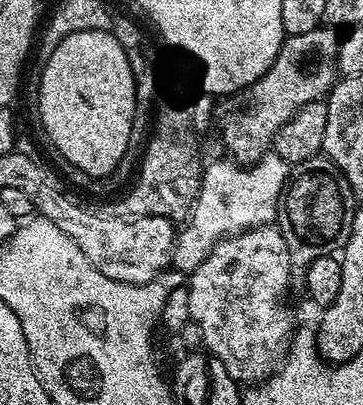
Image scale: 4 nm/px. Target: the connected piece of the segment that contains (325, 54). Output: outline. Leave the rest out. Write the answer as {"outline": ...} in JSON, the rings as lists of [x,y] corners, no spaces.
{"outline":[[[322,24],[303,36],[288,36],[281,43],[276,60],[267,68],[259,85],[254,84],[242,92],[232,95],[232,106],[246,105],[258,100],[272,109],[276,106],[285,119],[293,118],[304,105],[311,101],[322,100],[339,81],[337,68],[337,47],[339,34],[336,29]]]}

